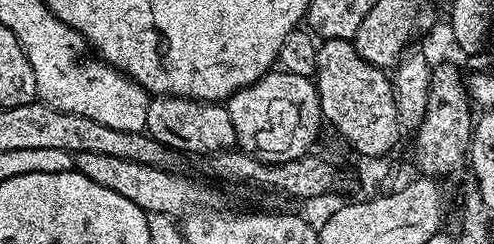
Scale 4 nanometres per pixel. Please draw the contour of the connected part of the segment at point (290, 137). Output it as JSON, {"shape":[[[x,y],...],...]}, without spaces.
{"shape":[[[265,73],[256,83],[232,94],[225,106],[232,115],[232,127],[236,127],[237,148],[269,165],[307,156],[324,126],[315,82],[291,73]]]}

